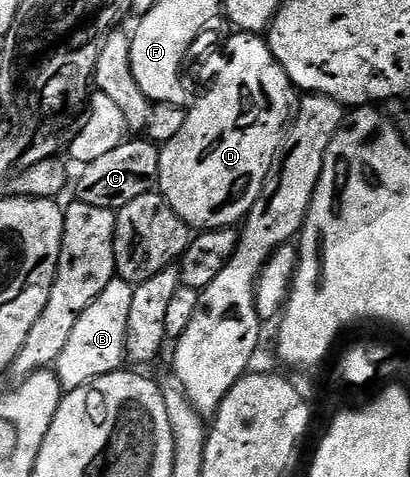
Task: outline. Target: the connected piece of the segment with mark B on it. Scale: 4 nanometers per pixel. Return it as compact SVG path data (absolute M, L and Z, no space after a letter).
M118 279L109 283L85 311L81 311L81 319L77 319L73 332L69 334L69 343L65 343L65 351L56 359L53 372L59 378L59 386L64 391L77 387L85 387L93 379L101 379L101 375L118 373L124 368L127 356L127 328L129 327L129 307L133 303L133 287L128 281Z

